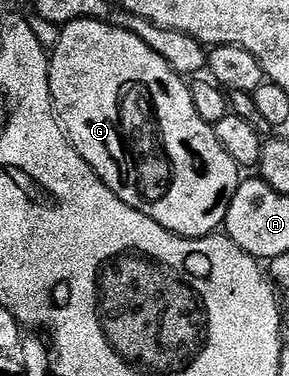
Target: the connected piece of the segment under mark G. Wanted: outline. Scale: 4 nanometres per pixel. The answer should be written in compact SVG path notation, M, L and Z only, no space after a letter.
M79 19L59 30L60 40L48 60L52 105L64 134L86 165L130 209L146 213L162 229L184 239L217 234L242 181L242 168L222 149L215 126L198 117L191 86L146 41L114 25Z

